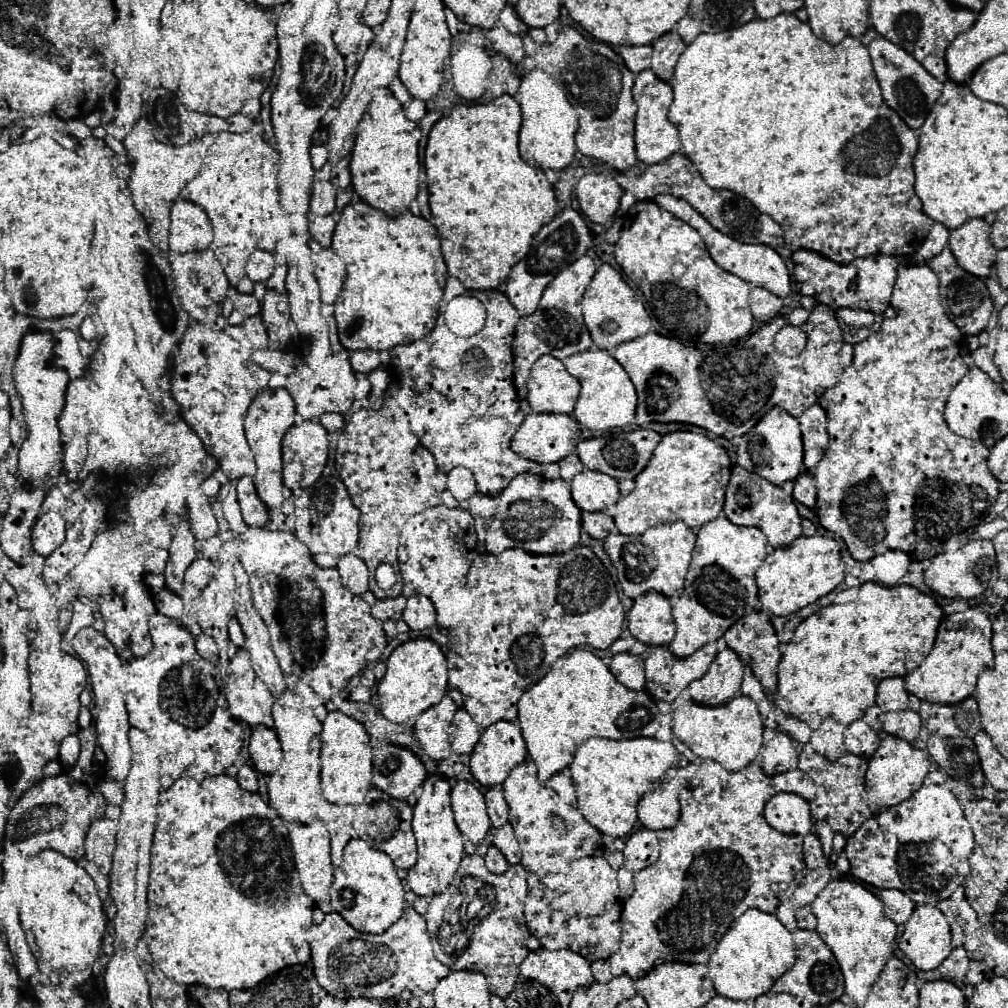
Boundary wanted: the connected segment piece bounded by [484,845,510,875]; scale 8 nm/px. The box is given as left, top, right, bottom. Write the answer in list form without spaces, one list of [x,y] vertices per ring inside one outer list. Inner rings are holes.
[[[494,845],[488,849],[484,861],[486,861],[486,867],[490,869],[490,873],[494,873],[494,875],[500,875],[500,873],[504,873],[510,867],[508,861],[506,861],[506,857],[502,857],[500,849],[496,849]]]

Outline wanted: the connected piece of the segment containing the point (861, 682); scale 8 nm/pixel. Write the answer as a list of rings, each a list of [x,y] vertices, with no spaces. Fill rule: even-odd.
[[[864,583],[839,592],[832,605],[810,615],[796,627],[780,659],[772,705],[784,715],[808,723],[812,729],[818,729],[826,717],[838,719],[844,727],[864,719],[866,711],[874,705],[874,689],[878,683],[888,677],[906,677],[930,653],[940,617],[942,611],[934,599],[910,585],[884,587],[878,583]]]

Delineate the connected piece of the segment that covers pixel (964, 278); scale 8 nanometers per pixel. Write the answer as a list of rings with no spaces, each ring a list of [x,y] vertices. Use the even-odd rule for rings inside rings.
[[[944,249],[938,257],[932,257],[928,261],[928,267],[938,275],[940,279],[940,301],[944,307],[946,317],[964,333],[964,335],[980,335],[988,327],[988,319],[992,313],[992,299],[988,295],[986,283],[982,277],[974,277],[972,273],[966,273],[952,257],[948,249]]]

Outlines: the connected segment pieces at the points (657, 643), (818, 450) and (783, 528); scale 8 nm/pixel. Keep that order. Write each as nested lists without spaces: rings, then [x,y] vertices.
[[[660,593],[638,597],[626,613],[628,633],[648,647],[668,647],[674,637],[668,599]]]
[[[810,405],[800,417],[798,417],[800,433],[802,433],[802,465],[806,471],[812,471],[824,449],[828,447],[828,433],[826,433],[826,413],[820,409],[820,405]]]
[[[736,465],[732,467],[732,477],[726,485],[726,501],[722,513],[732,525],[750,525],[760,529],[772,549],[786,547],[800,537],[800,519],[792,499],[786,493],[782,493],[782,489],[778,489],[776,485],[760,477],[754,477],[754,473],[748,473]]]

